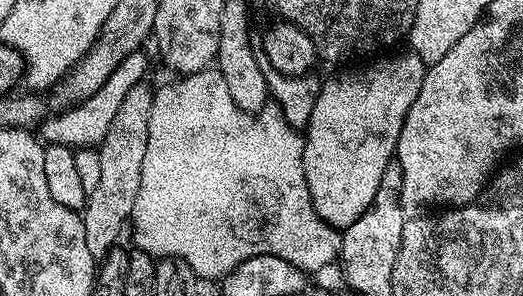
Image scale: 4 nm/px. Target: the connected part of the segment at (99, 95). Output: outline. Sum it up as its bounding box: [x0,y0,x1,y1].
[43,52,149,148]

